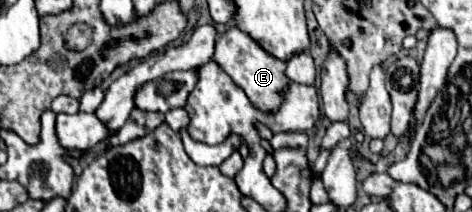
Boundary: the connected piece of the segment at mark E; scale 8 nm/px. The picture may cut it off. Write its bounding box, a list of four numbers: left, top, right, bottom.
[212,26,288,110]

